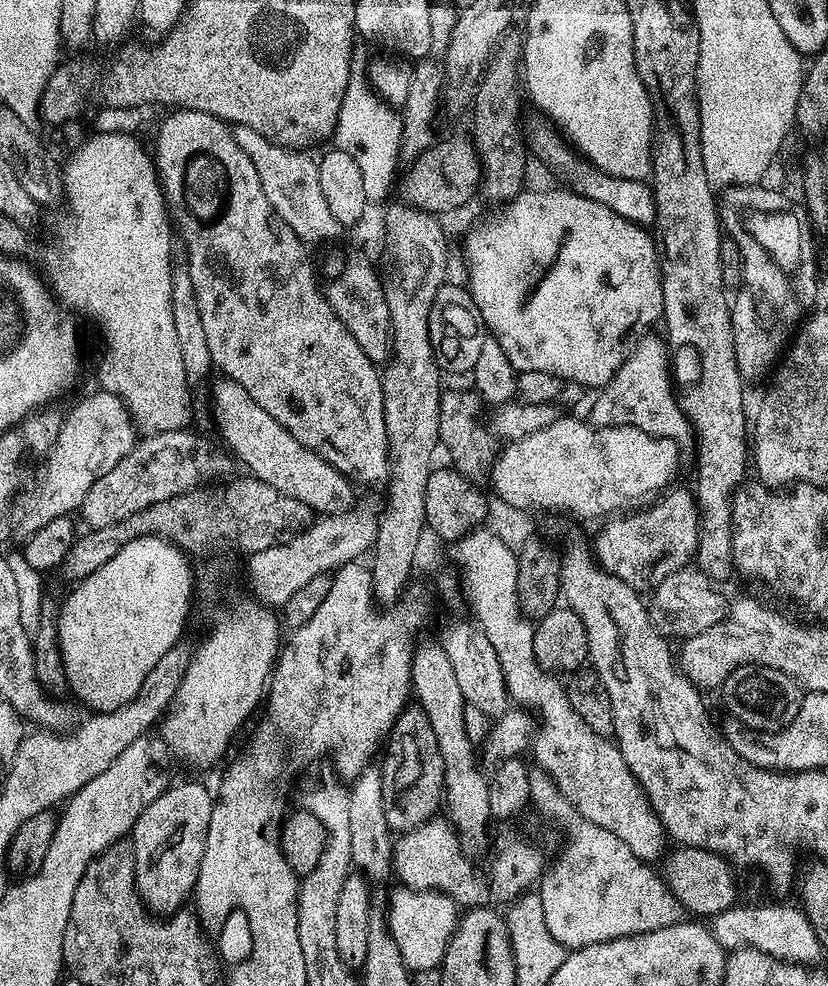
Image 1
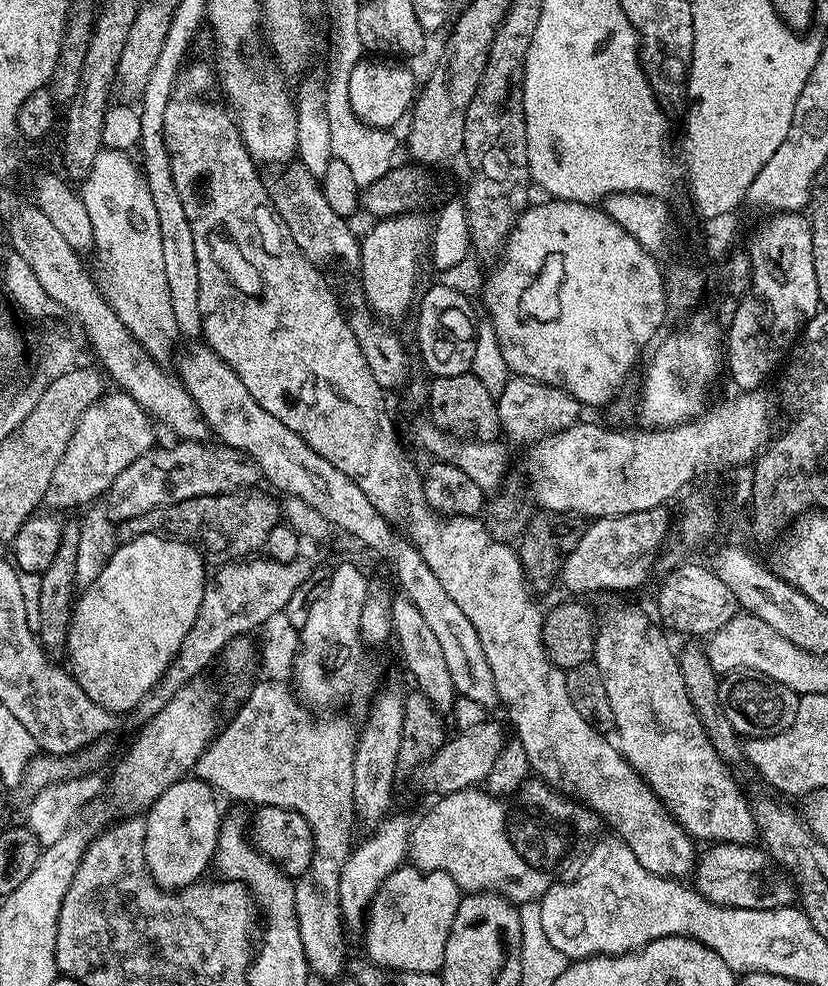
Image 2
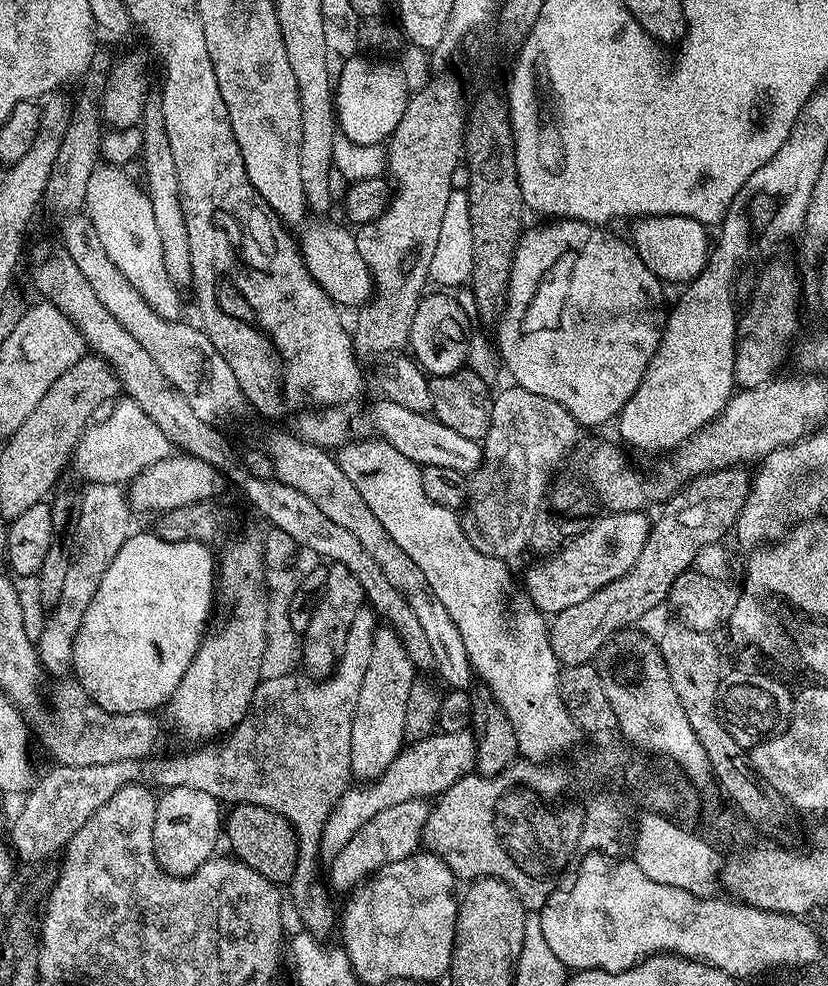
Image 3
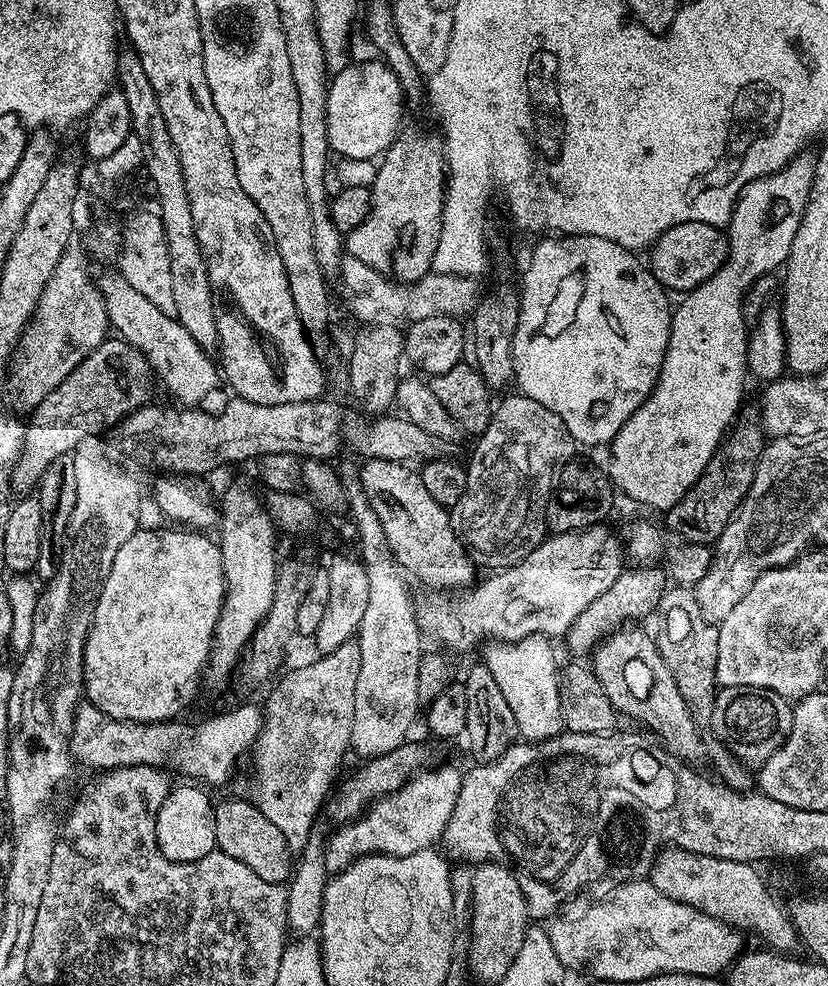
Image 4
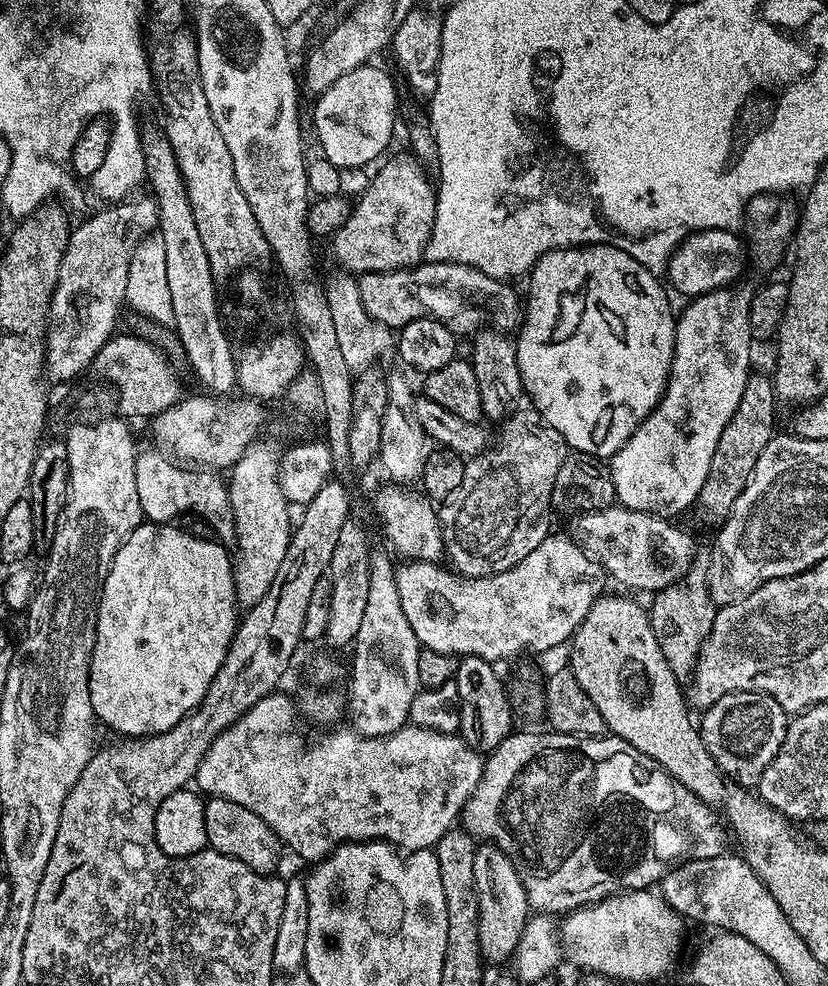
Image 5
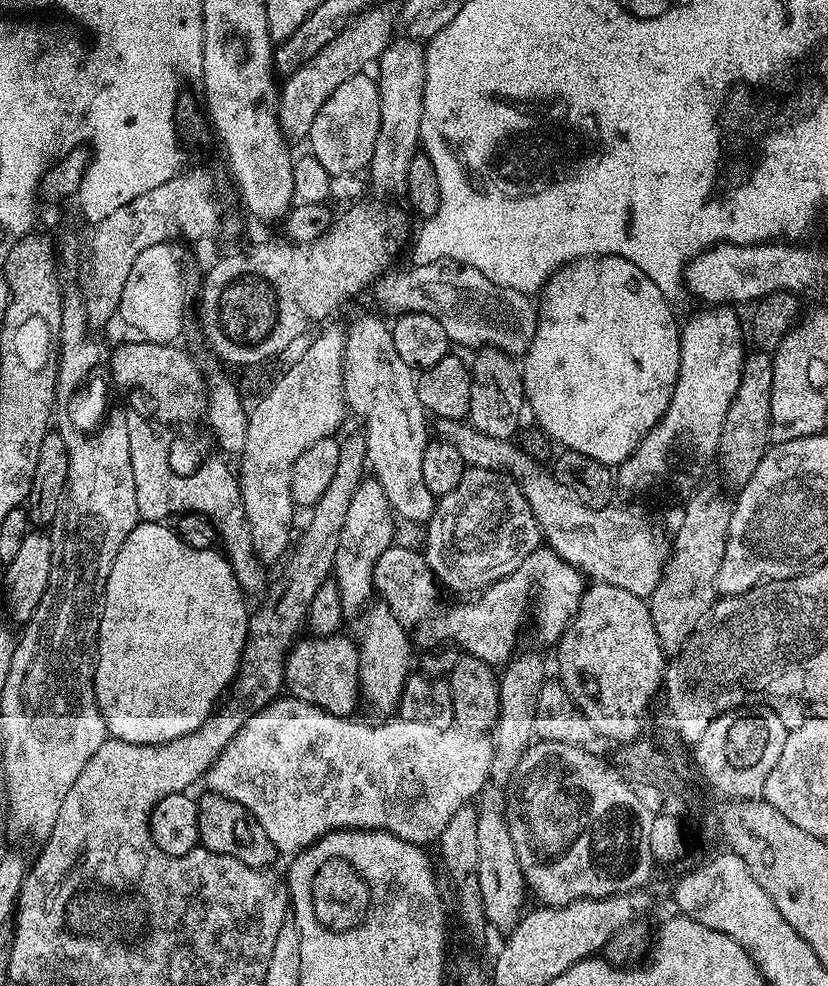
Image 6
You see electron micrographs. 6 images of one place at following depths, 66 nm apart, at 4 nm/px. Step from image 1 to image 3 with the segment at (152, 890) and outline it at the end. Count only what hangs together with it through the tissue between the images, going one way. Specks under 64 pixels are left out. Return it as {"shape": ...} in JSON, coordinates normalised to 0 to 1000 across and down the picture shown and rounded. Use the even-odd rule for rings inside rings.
{"shape":[[[229,797],[202,800],[190,810],[188,825],[186,826],[186,866],[196,878],[207,888],[228,888],[244,878],[244,874],[255,872],[262,863],[261,855],[268,852],[268,824],[266,828],[267,812],[248,802],[231,800]]]}

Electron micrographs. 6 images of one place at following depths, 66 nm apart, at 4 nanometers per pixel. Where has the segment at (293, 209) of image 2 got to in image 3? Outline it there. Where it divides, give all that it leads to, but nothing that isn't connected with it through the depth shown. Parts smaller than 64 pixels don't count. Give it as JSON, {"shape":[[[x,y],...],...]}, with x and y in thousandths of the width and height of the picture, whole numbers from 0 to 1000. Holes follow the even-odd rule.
{"shape":[[[386,227],[378,235],[361,239],[360,243],[367,266],[377,281],[382,283],[382,288],[389,290],[391,297],[412,313],[435,314],[450,303],[452,289],[447,274],[430,248],[430,239],[425,235],[420,236],[419,230],[415,231],[409,231],[406,227]]]}

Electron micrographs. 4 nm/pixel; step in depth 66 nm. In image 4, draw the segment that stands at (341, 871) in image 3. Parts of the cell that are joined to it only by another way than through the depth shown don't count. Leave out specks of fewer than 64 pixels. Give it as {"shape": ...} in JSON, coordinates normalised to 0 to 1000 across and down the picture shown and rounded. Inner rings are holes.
{"shape":[[[536,775],[523,783],[512,782],[504,782],[479,803],[450,812],[438,827],[406,840],[407,844],[394,852],[393,874],[397,885],[412,884],[440,868],[505,866],[505,862],[523,859],[535,849],[560,789],[557,780],[546,775]]]}

